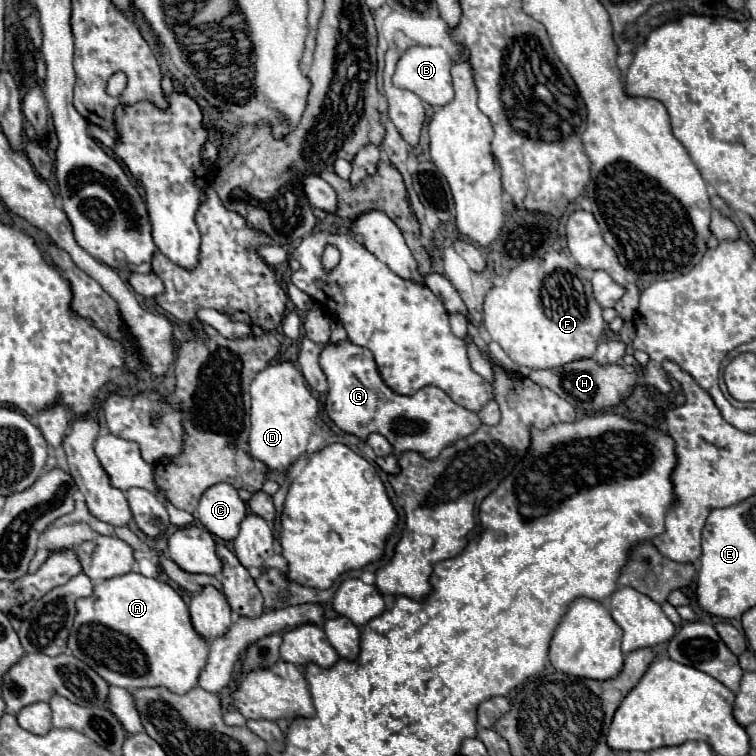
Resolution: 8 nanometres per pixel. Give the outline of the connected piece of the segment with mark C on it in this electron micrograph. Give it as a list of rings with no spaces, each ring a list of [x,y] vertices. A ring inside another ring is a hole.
[[[220,482],[202,494],[196,516],[214,536],[234,540],[246,514],[248,506],[240,500],[238,490],[228,482]]]

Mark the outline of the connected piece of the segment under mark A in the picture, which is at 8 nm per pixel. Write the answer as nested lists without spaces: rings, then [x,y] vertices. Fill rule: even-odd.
[[[128,572],[124,576],[98,582],[94,586],[94,594],[78,600],[76,608],[78,614],[68,636],[68,648],[76,658],[96,670],[108,684],[126,690],[164,686],[176,694],[186,694],[198,684],[200,668],[204,668],[204,660],[208,660],[208,640],[204,640],[204,636],[192,628],[188,606],[170,584],[156,578],[146,578],[138,572]]]

